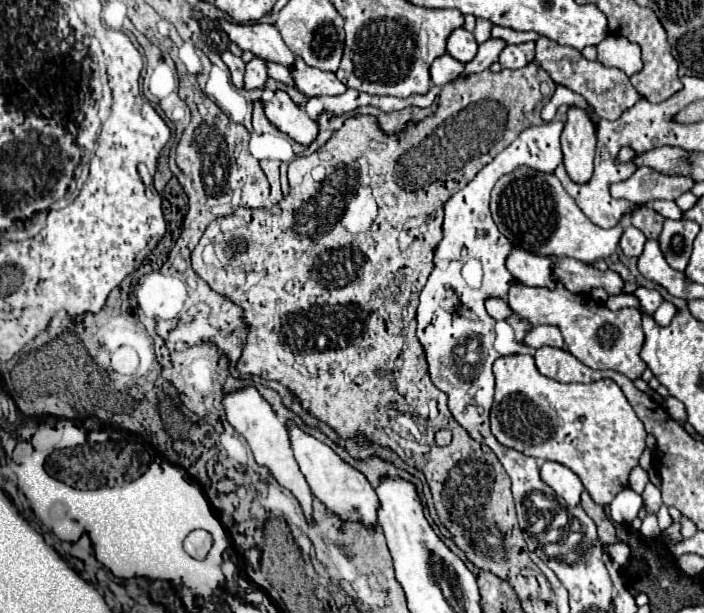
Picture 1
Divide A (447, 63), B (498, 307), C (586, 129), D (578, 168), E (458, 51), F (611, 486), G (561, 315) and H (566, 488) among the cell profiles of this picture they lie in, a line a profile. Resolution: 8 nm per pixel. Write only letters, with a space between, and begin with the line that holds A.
A
B
C D
E
F
G
H

